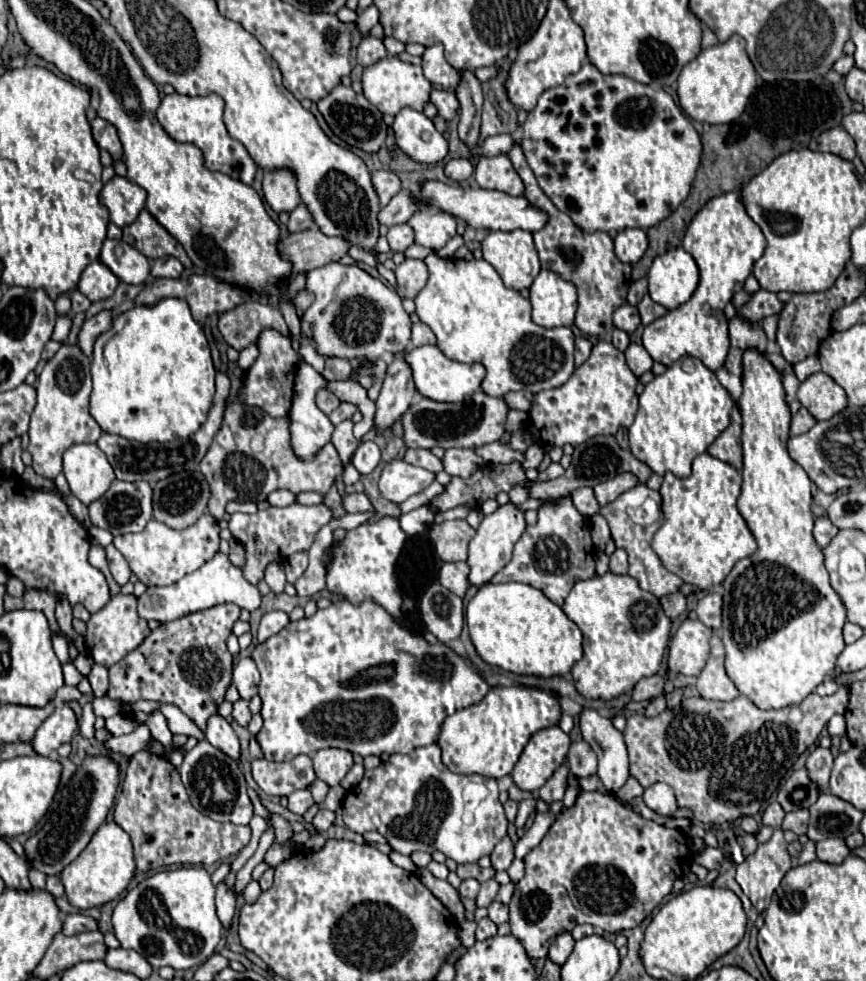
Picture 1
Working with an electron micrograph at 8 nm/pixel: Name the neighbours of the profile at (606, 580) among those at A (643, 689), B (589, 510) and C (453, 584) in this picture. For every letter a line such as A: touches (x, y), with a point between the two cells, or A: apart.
A: touches (642, 678)
B: apart
C: apart

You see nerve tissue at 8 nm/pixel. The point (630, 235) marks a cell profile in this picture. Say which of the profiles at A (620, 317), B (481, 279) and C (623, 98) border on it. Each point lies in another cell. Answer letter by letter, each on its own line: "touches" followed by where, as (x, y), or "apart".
A: apart
B: apart
C: touches (628, 228)

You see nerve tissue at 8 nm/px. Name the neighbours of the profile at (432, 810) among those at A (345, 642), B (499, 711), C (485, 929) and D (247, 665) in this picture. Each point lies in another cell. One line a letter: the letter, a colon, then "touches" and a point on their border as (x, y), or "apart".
A: touches (414, 750)
B: touches (459, 773)
C: apart
D: apart

